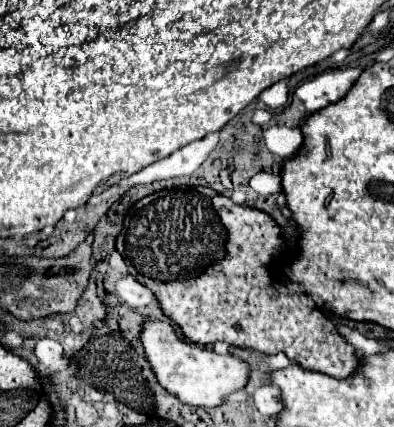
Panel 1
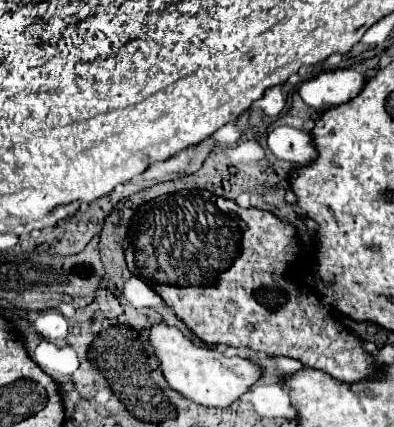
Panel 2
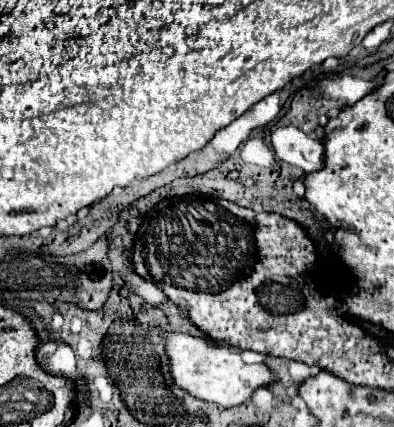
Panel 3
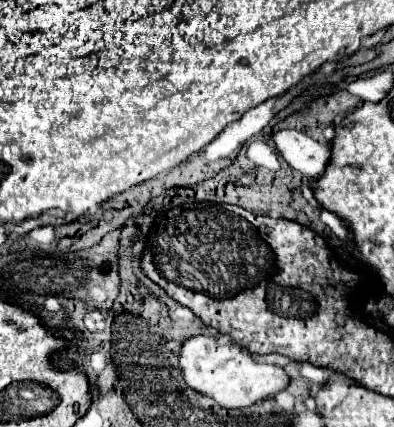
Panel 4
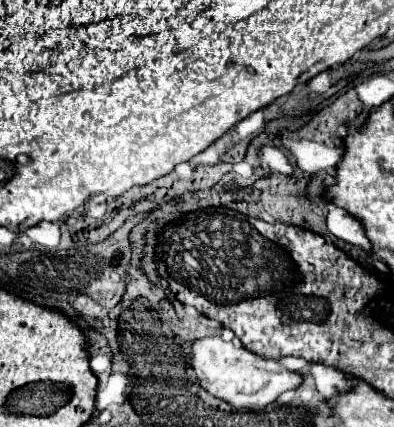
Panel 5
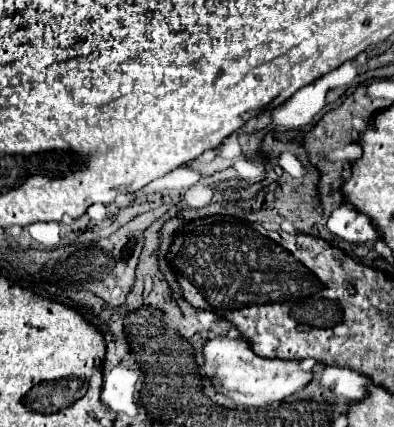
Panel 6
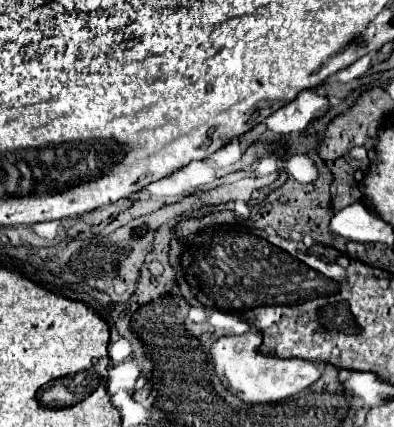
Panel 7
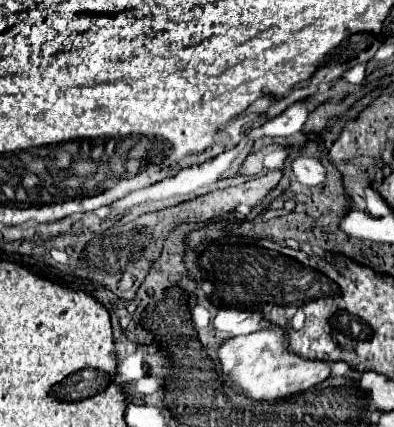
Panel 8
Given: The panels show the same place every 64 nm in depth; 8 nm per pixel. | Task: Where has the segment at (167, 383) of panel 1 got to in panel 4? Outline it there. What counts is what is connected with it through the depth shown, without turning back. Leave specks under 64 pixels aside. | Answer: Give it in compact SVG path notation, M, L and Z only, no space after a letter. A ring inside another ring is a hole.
M192 336L184 342L180 354L182 374L194 390L214 398L224 408L246 408L276 396L290 384L290 376L274 364L256 362L248 350L234 342L220 342L214 336Z

